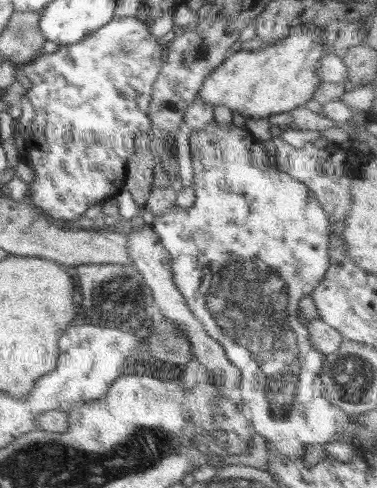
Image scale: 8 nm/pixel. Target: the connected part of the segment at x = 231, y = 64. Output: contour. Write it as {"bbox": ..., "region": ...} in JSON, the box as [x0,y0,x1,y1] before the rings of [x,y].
{"bbox":[198,19,334,119],"region":[[[293,19],[291,32],[276,43],[254,52],[242,49],[234,53],[204,80],[198,97],[214,108],[217,105],[228,107],[246,119],[269,117],[306,104],[322,82],[317,75],[317,63],[320,58],[334,53],[333,46],[323,41],[319,27],[317,21],[301,24]]]}

